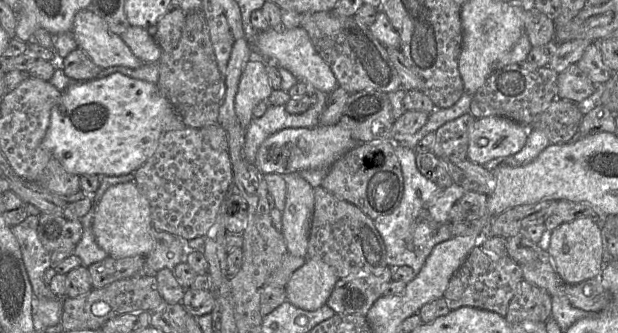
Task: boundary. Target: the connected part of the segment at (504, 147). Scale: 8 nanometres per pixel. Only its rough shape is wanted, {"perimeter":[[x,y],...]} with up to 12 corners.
{"perimeter":[[500,116],[475,119],[467,159],[499,164],[525,145],[529,127]]}

